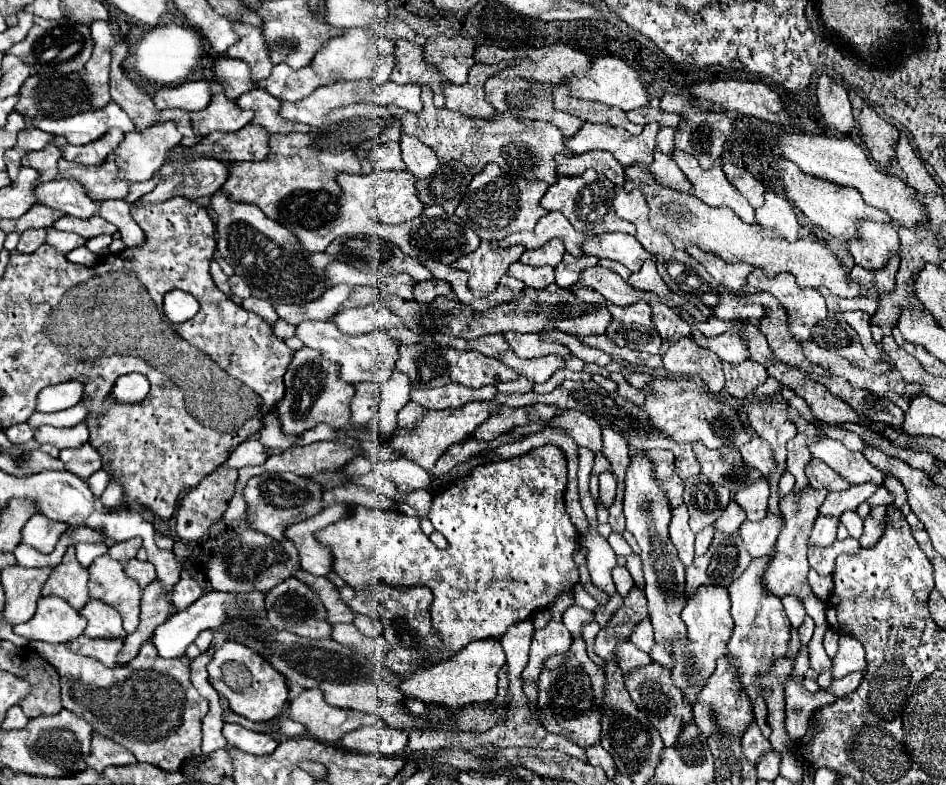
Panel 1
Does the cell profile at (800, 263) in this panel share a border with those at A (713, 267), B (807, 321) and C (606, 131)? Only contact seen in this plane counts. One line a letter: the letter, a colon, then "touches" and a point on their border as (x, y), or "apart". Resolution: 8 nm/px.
A: touches (727, 261)
B: touches (795, 280)
C: touches (635, 162)

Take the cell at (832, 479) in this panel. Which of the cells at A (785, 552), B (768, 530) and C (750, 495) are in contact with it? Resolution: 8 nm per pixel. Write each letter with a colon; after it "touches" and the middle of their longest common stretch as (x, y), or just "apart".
A: touches (819, 488)
B: apart
C: apart

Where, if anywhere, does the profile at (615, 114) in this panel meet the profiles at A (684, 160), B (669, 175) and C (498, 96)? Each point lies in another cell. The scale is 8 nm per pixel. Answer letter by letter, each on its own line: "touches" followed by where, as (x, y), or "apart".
A: apart
B: apart
C: touches (564, 111)

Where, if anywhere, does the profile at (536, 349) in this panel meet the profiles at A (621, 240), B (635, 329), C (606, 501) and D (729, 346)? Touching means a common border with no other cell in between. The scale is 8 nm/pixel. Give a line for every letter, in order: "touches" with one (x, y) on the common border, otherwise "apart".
A: apart
B: apart
C: apart
D: apart

